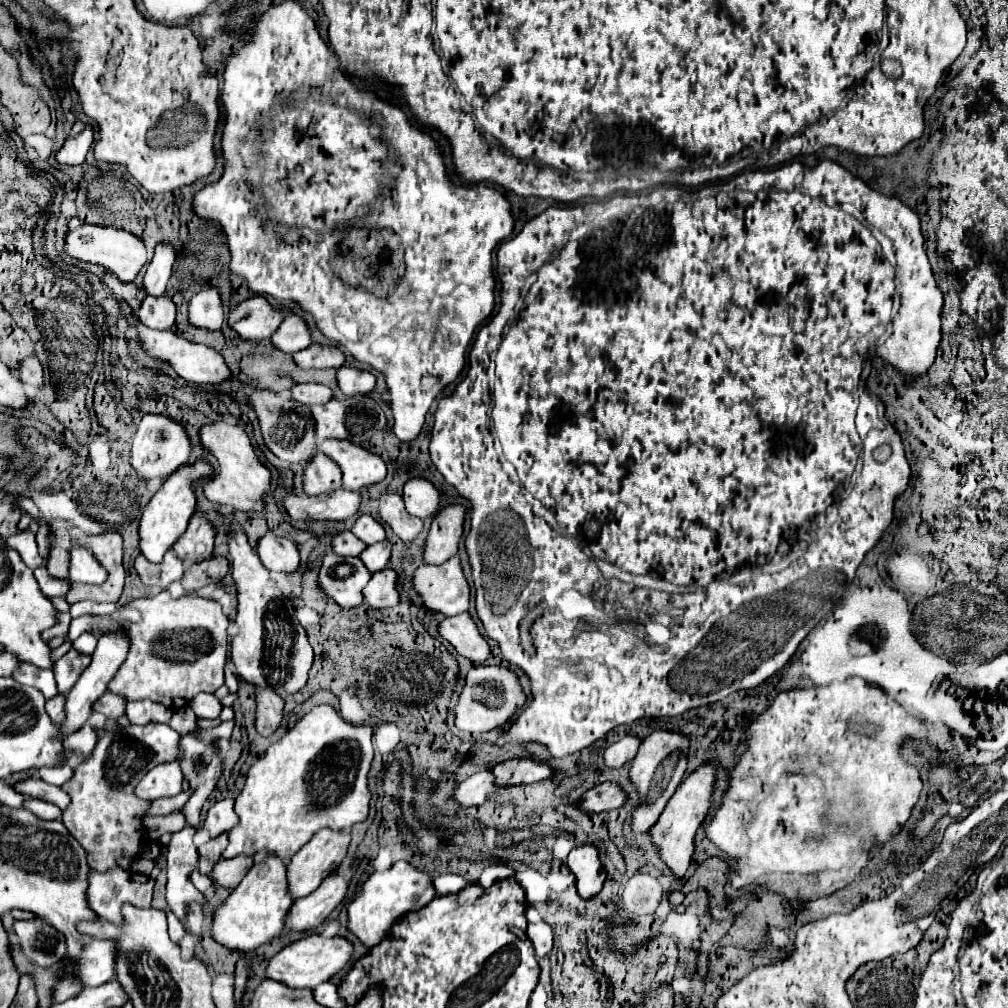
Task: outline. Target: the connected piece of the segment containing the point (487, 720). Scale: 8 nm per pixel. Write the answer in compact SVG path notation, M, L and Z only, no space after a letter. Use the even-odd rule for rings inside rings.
M479 665L467 673L465 689L455 707L455 725L467 733L487 733L503 727L519 709L525 707L527 695L519 683L519 677L507 667Z

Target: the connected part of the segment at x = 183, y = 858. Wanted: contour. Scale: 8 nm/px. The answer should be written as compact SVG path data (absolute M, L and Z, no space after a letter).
M185 825L181 831L177 831L169 843L167 855L167 905L181 923L187 921L191 903L207 905L205 895L199 893L191 883L191 873L199 865L193 835L195 829L191 825Z

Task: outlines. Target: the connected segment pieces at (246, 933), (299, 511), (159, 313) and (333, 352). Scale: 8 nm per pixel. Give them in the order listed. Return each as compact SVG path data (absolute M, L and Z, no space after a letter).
M271 855L251 867L243 881L233 889L223 907L215 911L213 939L225 947L237 951L255 951L257 947L273 941L283 931L283 921L293 905L291 893L287 893L287 865Z
M335 489L325 495L293 495L283 501L291 521L305 521L305 519L325 519L325 521L345 521L357 515L361 507L361 493Z
M145 297L141 309L139 309L139 319L143 325L151 329L169 329L175 323L175 303L169 297Z
M311 345L303 351L293 353L295 363L301 369L327 369L327 367L335 367L339 369L345 363L345 355L341 349L337 347L329 347L329 345Z

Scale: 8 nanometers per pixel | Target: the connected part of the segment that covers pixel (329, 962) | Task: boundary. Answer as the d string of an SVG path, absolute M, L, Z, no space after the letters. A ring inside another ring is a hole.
M309 933L307 937L289 943L287 947L283 947L271 961L267 967L267 977L281 981L289 987L307 987L313 989L325 981L329 981L335 973L339 973L351 959L353 955L353 943L345 937L323 937L317 933Z

